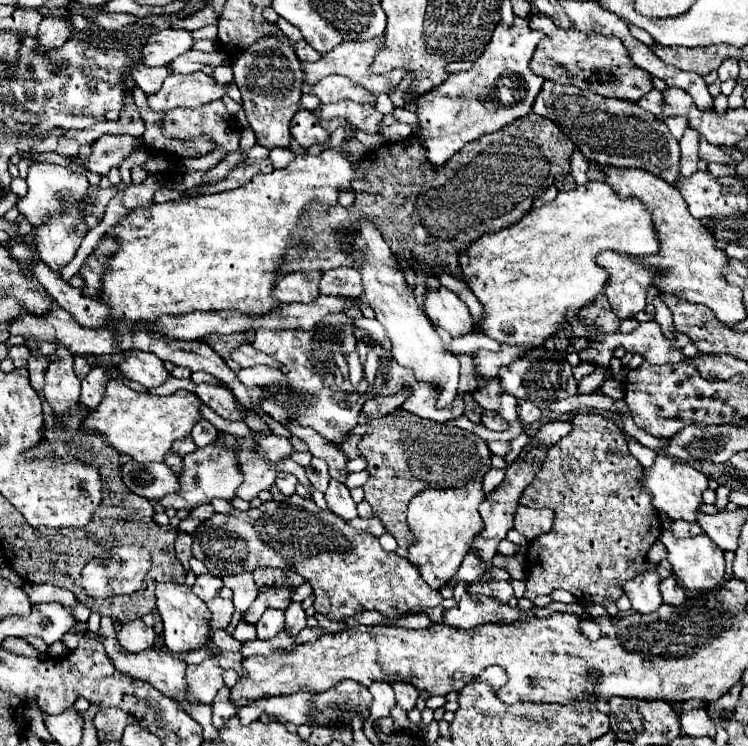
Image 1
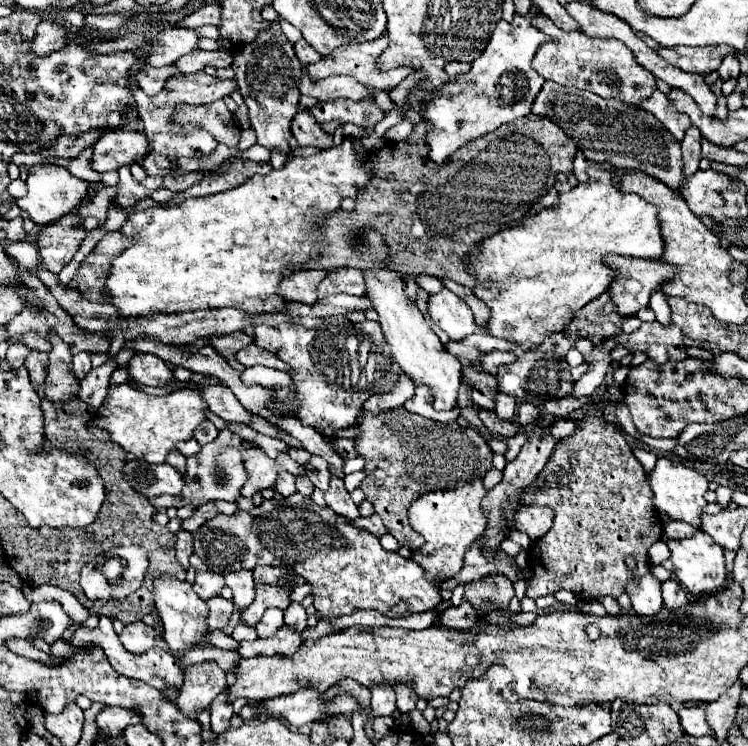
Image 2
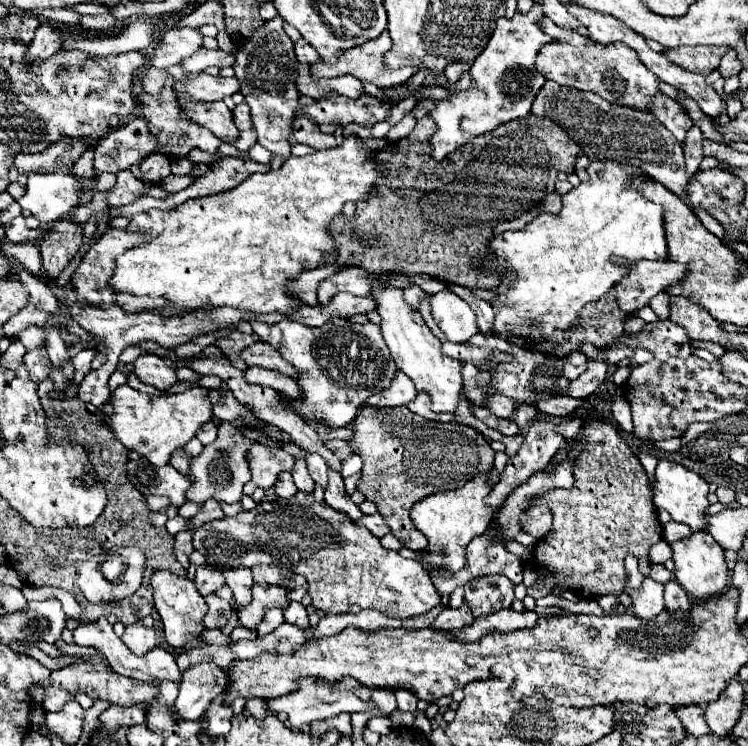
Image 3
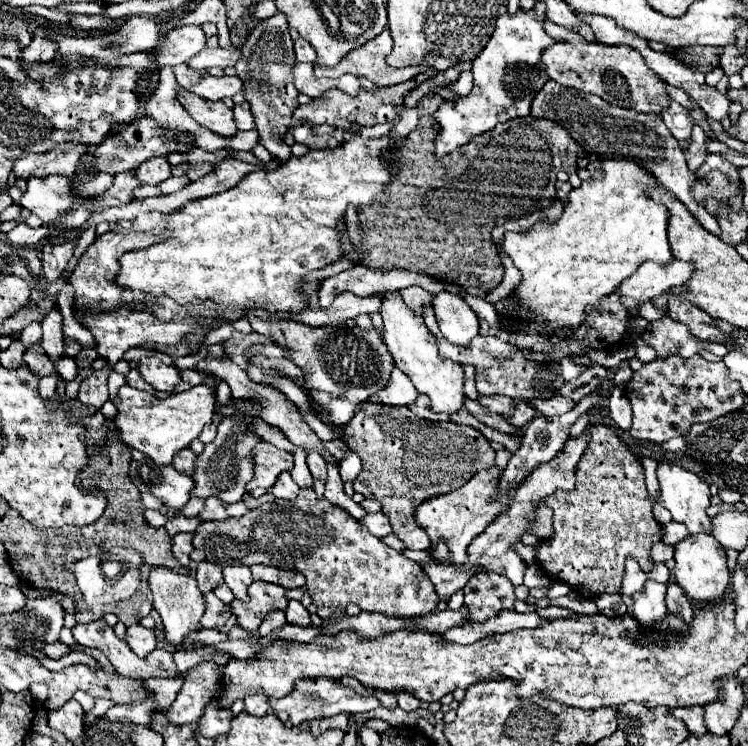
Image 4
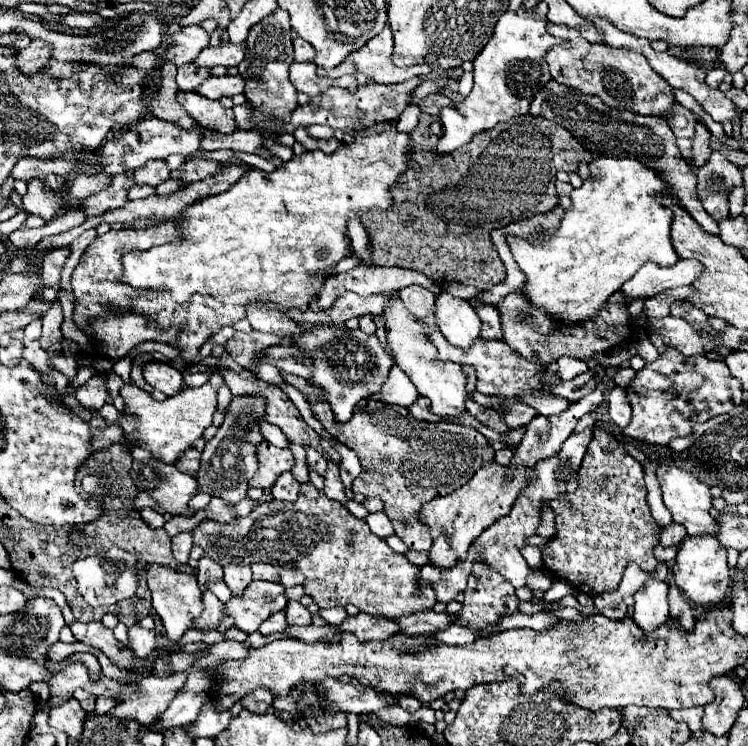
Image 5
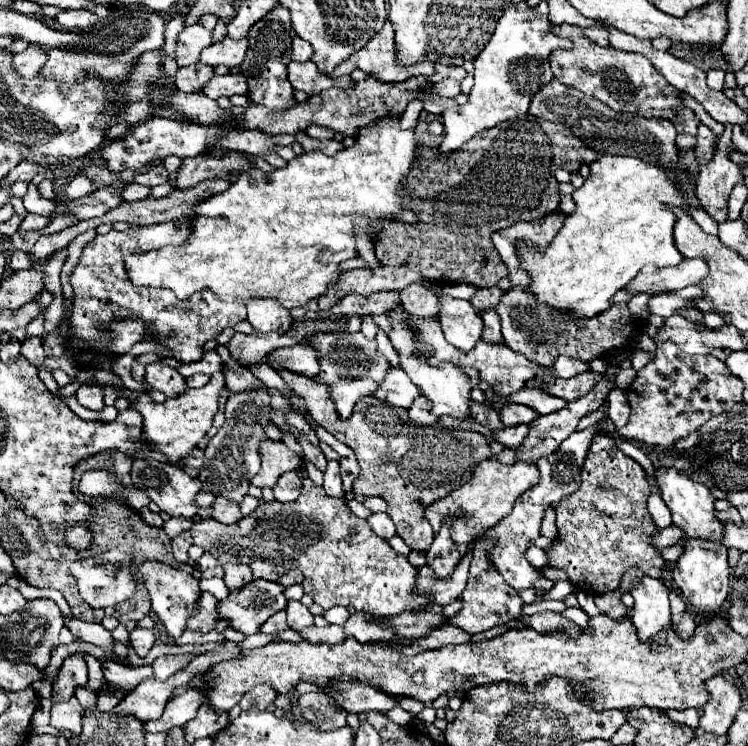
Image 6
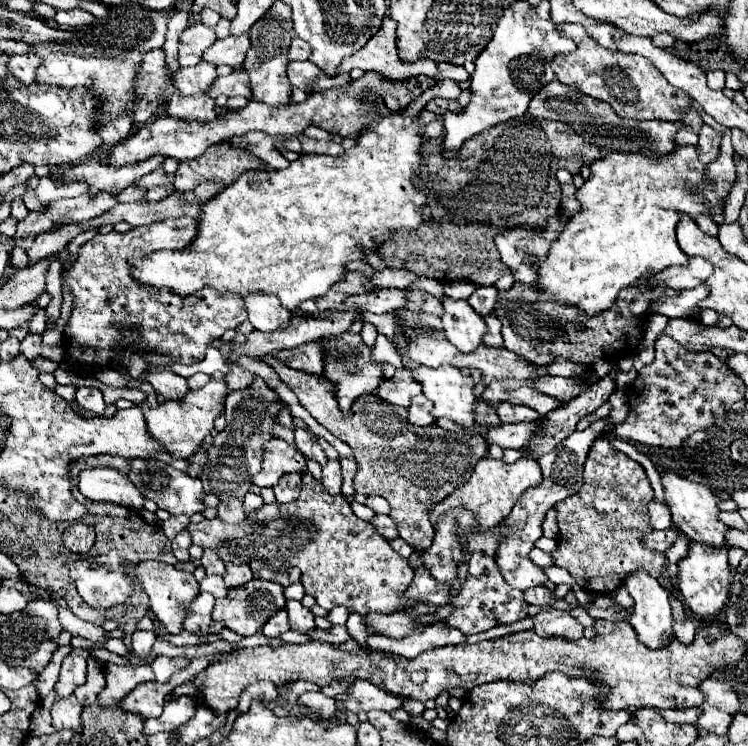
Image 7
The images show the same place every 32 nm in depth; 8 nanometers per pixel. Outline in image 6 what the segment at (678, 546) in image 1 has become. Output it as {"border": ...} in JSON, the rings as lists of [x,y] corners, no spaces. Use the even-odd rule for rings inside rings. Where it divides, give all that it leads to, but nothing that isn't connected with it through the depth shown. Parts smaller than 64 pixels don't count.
{"border":[[[686,540],[684,554],[678,558],[674,566],[674,584],[686,598],[690,606],[694,606],[698,612],[704,612],[706,616],[716,614],[722,604],[726,602],[728,590],[730,590],[730,566],[726,560],[726,546],[712,544],[708,540]]]}

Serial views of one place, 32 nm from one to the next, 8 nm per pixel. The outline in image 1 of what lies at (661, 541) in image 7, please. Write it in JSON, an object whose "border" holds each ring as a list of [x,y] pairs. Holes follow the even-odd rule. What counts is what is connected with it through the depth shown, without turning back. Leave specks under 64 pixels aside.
{"border":[[[676,520],[670,524],[668,532],[672,532],[676,538],[686,538],[686,536],[696,536],[702,532],[702,528],[698,524],[688,524],[688,522],[682,522],[682,520]]]}

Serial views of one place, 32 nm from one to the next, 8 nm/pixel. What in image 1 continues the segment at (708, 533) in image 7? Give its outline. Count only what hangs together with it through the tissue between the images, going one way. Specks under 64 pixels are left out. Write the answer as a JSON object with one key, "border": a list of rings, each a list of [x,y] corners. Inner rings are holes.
{"border":[[[656,456],[654,466],[644,470],[644,486],[652,492],[652,506],[658,512],[666,514],[670,520],[696,522],[700,506],[704,504],[702,494],[708,490],[708,478],[688,464],[670,460],[668,456]]]}

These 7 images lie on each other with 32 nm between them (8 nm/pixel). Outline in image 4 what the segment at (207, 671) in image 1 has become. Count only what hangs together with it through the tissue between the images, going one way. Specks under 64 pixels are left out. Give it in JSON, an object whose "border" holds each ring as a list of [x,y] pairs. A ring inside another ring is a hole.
{"border":[[[198,664],[184,674],[184,686],[164,716],[174,726],[192,724],[200,718],[204,704],[208,704],[218,692],[220,668],[216,664]]]}

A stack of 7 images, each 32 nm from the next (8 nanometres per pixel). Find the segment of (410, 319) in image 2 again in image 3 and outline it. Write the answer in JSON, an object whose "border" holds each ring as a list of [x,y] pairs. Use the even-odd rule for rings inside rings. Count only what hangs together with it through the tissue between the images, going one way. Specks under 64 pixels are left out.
{"border":[[[400,288],[374,290],[372,298],[378,302],[378,314],[382,316],[382,336],[398,370],[402,370],[418,390],[432,398],[434,412],[456,412],[462,392],[462,364],[440,352],[440,340],[424,324],[420,312],[404,302]]]}

